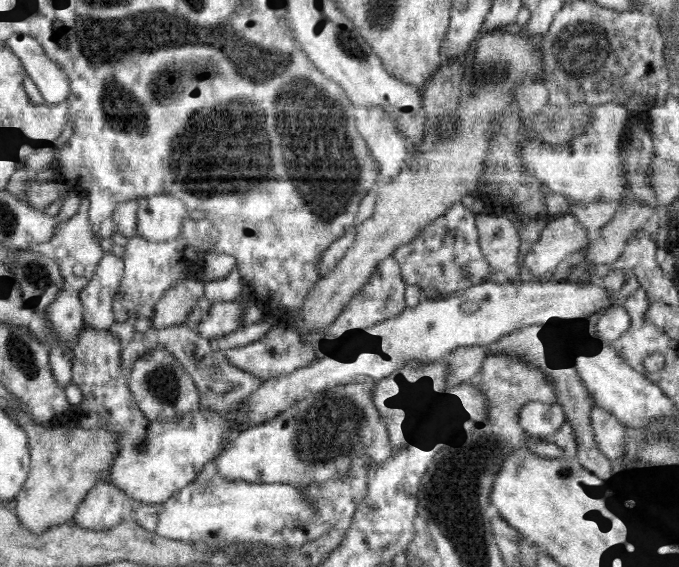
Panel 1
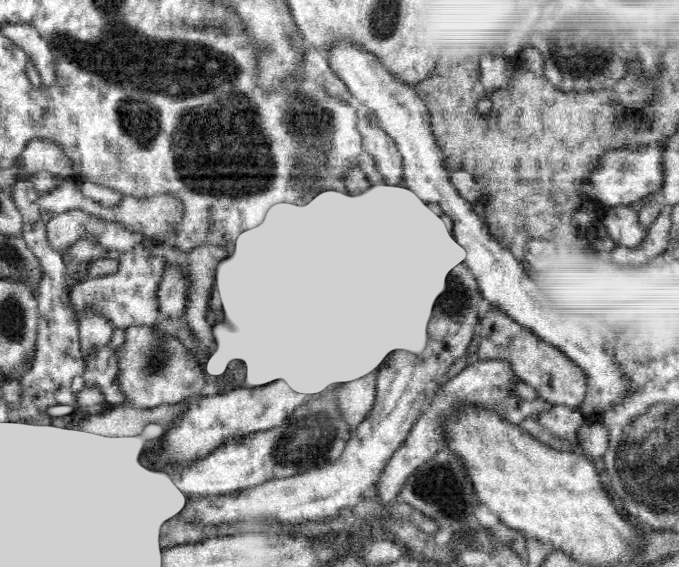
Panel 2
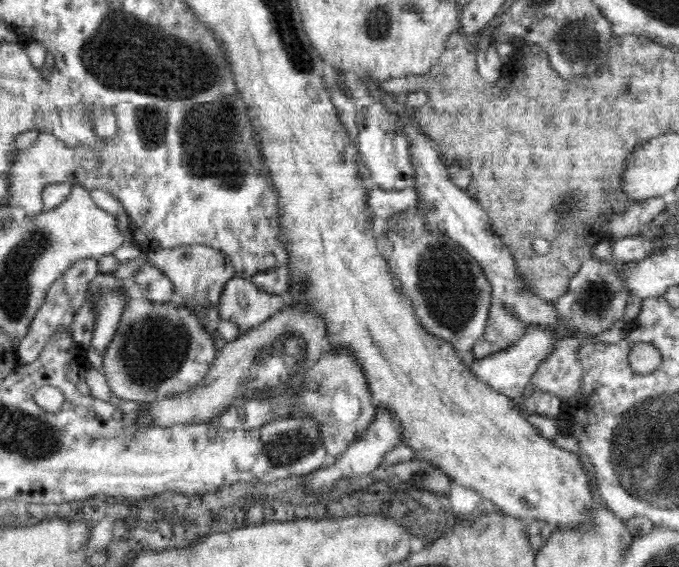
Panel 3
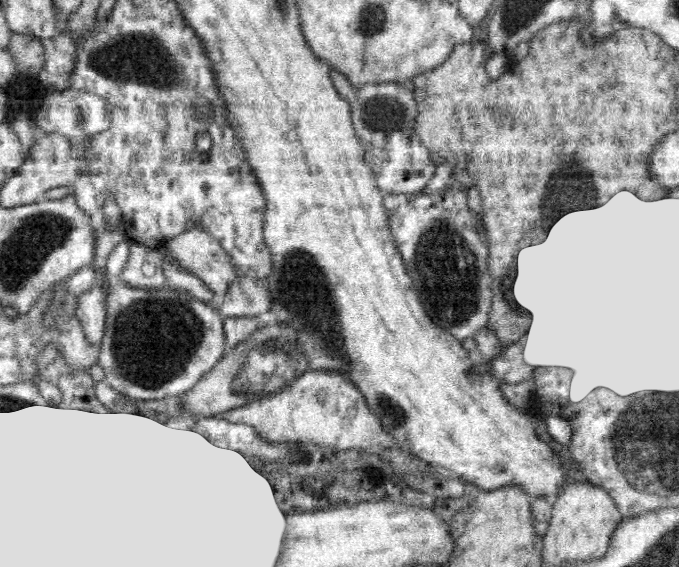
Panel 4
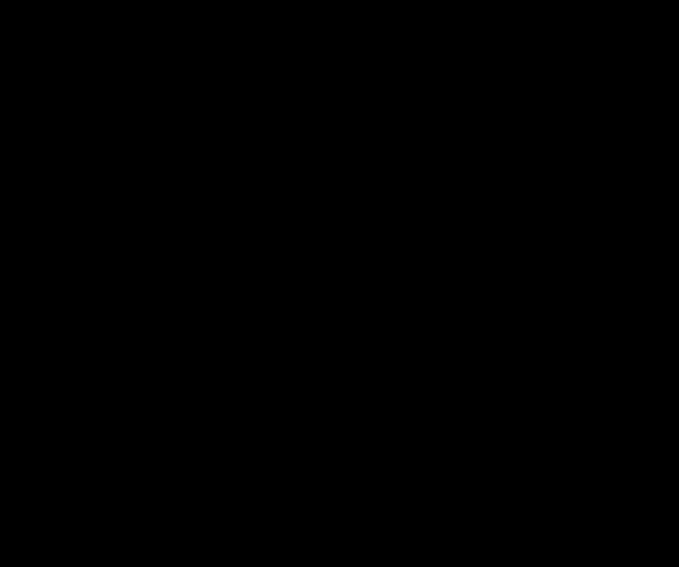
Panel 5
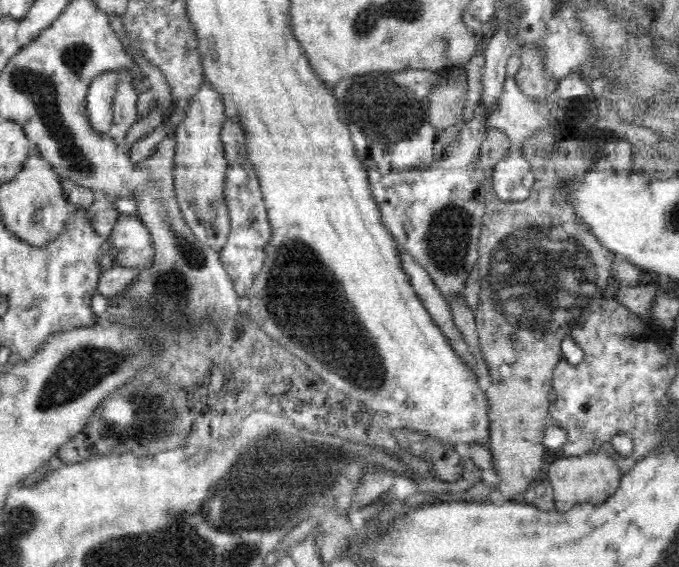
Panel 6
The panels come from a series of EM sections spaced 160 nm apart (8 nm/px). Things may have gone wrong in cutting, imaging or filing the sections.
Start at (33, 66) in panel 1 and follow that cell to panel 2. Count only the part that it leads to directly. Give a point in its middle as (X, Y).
(27, 38)

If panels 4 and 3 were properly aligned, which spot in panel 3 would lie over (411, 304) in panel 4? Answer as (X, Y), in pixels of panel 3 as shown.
(411, 304)

